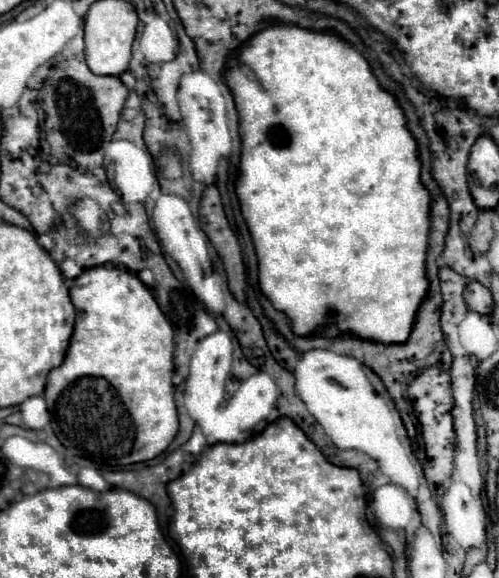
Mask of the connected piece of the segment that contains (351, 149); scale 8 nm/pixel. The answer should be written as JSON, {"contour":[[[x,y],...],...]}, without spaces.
{"contour":[[[273,22],[263,28],[255,38],[243,44],[235,54],[231,54],[225,82],[233,90],[235,104],[239,110],[239,134],[243,142],[241,150],[241,176],[237,180],[237,196],[241,202],[241,212],[247,220],[257,260],[259,260],[259,288],[273,302],[277,310],[283,310],[293,324],[295,334],[311,334],[315,326],[337,326],[341,332],[351,330],[361,338],[371,338],[375,342],[405,342],[411,334],[411,322],[415,320],[415,310],[419,302],[427,296],[425,278],[425,250],[429,232],[429,192],[419,180],[421,162],[417,156],[417,144],[411,132],[405,128],[405,114],[397,106],[395,98],[379,88],[367,60],[345,40],[333,34],[309,32],[299,26],[287,26]]]}

